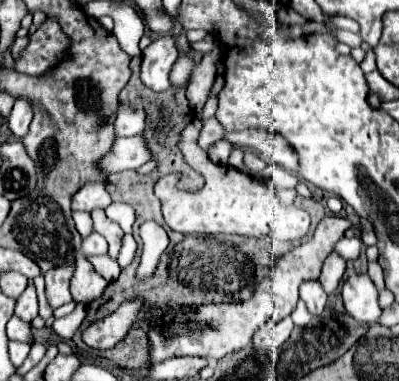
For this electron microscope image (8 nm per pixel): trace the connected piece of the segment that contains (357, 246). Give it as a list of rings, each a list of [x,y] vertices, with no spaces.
[[[341,238],[333,248],[333,252],[345,260],[357,260],[361,250],[363,250],[363,242],[359,238]]]

